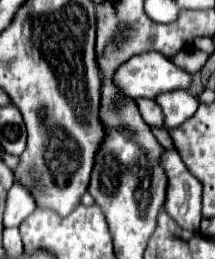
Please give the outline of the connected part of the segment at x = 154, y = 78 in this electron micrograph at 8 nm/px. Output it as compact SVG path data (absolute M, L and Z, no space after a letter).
M147 52L123 62L113 74L113 84L129 98L155 98L159 92L187 90L191 74L163 54Z

